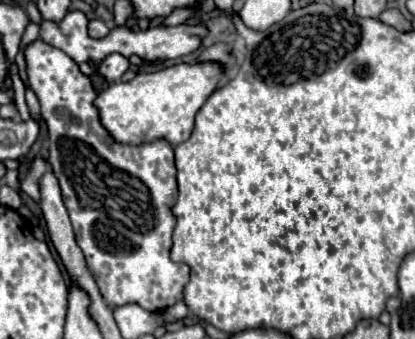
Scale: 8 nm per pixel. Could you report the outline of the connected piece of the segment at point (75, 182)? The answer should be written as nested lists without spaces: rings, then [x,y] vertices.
[[[36,39],[24,47],[24,59],[30,89],[40,101],[42,119],[50,131],[48,147],[52,171],[60,183],[62,199],[68,209],[76,241],[84,251],[86,263],[100,287],[106,305],[118,307],[126,303],[138,303],[148,311],[162,311],[172,307],[182,299],[184,285],[188,283],[188,267],[170,259],[172,229],[176,223],[170,211],[172,203],[176,201],[176,167],[172,145],[164,139],[140,147],[124,147],[120,143],[112,143],[112,137],[104,131],[104,127],[100,127],[100,119],[96,119],[96,107],[92,107],[96,91],[90,79],[80,73],[78,65],[72,63],[64,51]]]

